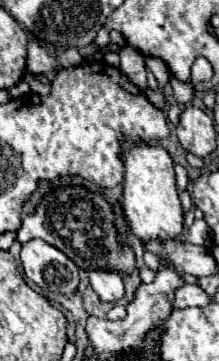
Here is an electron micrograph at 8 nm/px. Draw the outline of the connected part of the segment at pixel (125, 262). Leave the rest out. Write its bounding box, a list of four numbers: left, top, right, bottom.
[17,188,135,274]

